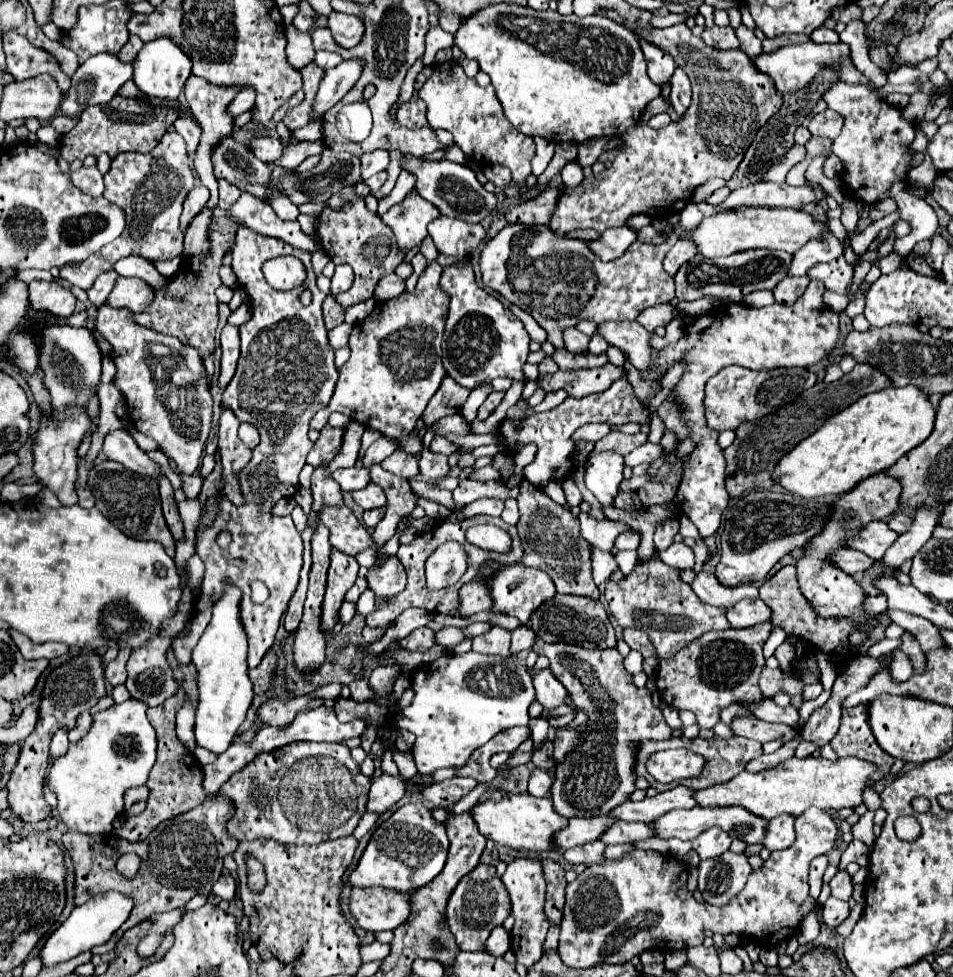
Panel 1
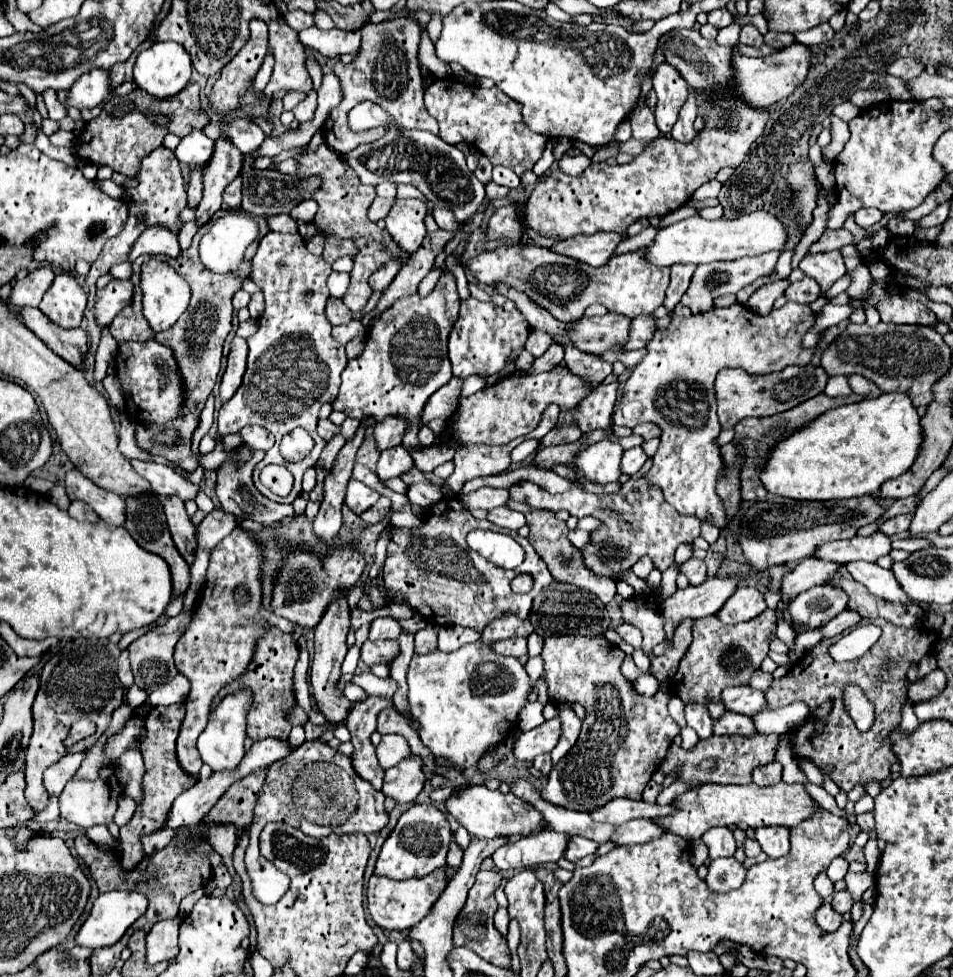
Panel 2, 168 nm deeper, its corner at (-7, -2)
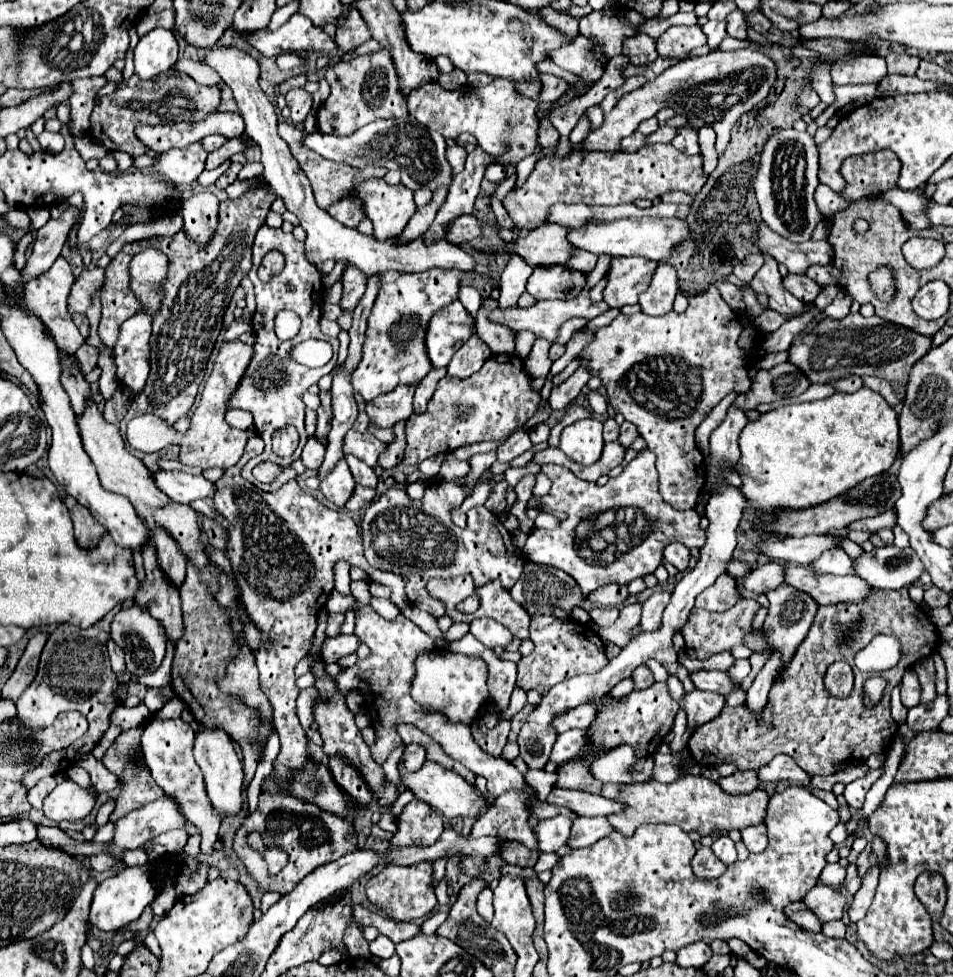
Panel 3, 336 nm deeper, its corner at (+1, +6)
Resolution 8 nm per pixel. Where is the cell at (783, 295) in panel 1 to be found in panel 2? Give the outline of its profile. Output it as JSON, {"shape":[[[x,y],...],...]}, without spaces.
{"shape":[[[803,277],[801,281],[795,281],[787,287],[785,297],[787,301],[797,301],[797,303],[813,303],[821,295],[821,289],[815,279]]]}

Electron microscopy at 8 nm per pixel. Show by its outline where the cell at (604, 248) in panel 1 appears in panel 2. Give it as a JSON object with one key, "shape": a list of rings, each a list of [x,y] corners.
{"shape":[[[593,233],[593,235],[575,235],[565,241],[555,243],[551,249],[557,253],[563,253],[567,257],[573,257],[577,261],[583,261],[593,267],[601,267],[611,259],[619,247],[619,243],[625,241],[625,235],[617,233]]]}

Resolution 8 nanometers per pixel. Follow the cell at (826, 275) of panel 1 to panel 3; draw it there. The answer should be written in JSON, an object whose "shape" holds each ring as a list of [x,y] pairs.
{"shape":[[[763,221],[759,223],[759,229],[757,229],[757,235],[755,235],[753,243],[761,249],[761,253],[771,255],[777,263],[783,263],[791,273],[805,273],[807,267],[811,267],[811,265],[829,265],[831,257],[833,257],[833,249],[831,249],[827,239],[807,241],[807,243],[791,243],[791,241],[779,237],[777,233],[771,233],[771,229]]]}

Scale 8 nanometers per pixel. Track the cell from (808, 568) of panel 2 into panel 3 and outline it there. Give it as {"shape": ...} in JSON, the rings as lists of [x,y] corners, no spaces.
{"shape":[[[765,563],[747,575],[739,585],[739,589],[753,593],[767,593],[779,587],[781,583],[783,583],[783,567],[777,563]]]}

